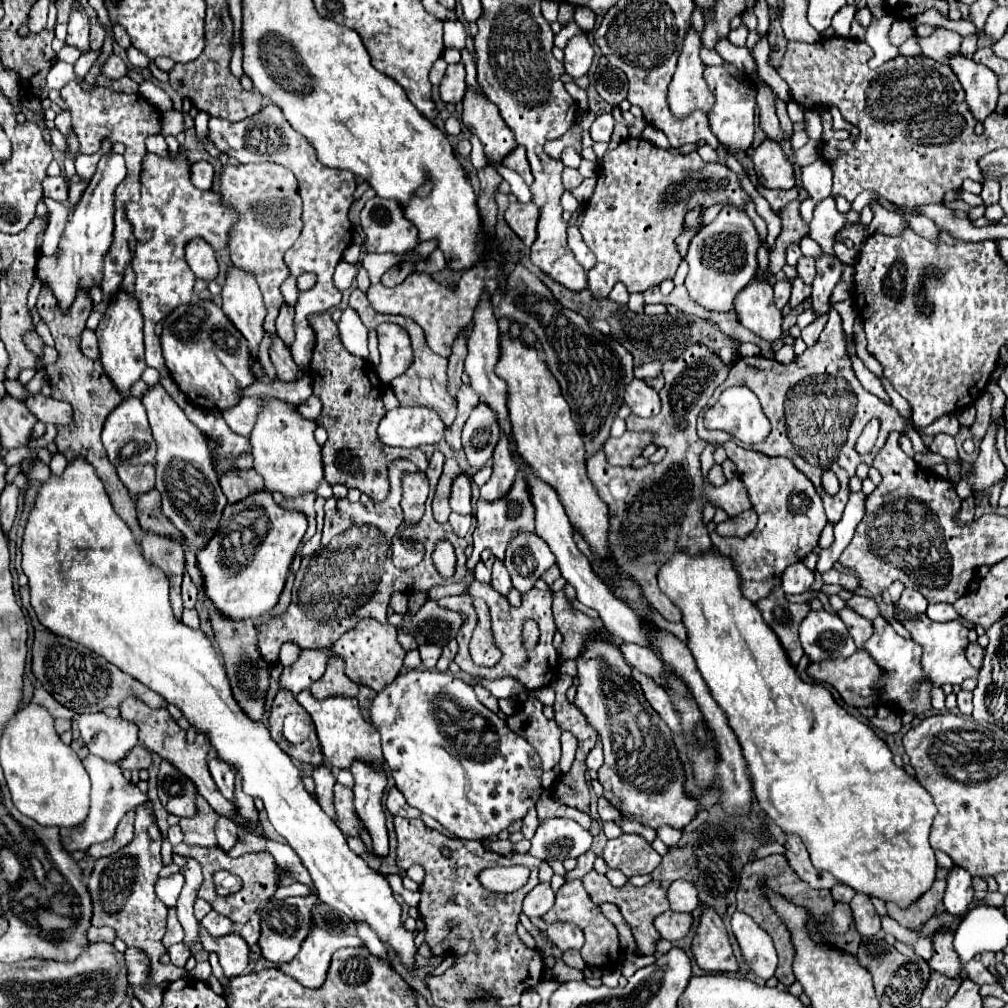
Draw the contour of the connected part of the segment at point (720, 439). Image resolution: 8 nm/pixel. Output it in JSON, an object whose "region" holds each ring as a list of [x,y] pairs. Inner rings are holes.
{"region":[[[697,421],[697,432],[700,438],[709,443],[723,444],[726,441],[734,440],[729,433],[720,430],[709,430],[702,425],[702,421]]]}

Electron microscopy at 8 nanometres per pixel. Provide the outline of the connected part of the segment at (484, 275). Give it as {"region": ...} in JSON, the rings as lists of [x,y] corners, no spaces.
{"region":[[[493,260],[489,264],[481,264],[473,270],[467,270],[461,276],[461,284],[459,284],[457,292],[441,286],[429,274],[415,272],[413,276],[405,278],[403,284],[393,286],[393,288],[383,286],[381,282],[371,284],[367,290],[367,298],[373,306],[373,310],[377,310],[377,312],[401,314],[401,316],[413,318],[425,330],[427,346],[441,356],[449,356],[457,334],[471,322],[473,310],[477,308],[477,302],[481,300],[481,296],[483,294],[491,296],[497,290],[497,270],[499,270],[499,264]]]}

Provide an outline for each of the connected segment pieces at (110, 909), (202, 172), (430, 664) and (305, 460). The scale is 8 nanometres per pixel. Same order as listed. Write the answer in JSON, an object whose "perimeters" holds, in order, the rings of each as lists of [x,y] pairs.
{"perimeters":[[[[153,802],[135,808],[135,838],[123,846],[119,852],[105,856],[95,862],[95,868],[87,880],[89,896],[93,898],[93,926],[109,926],[117,936],[129,946],[143,950],[151,960],[149,976],[143,984],[145,990],[159,986],[163,980],[177,980],[187,976],[187,970],[177,966],[163,966],[159,958],[167,952],[163,946],[163,936],[167,932],[167,906],[155,896],[153,886],[163,868],[161,862],[161,832],[153,816]]],[[[195,162],[191,168],[191,182],[199,190],[211,190],[213,186],[213,166],[209,162]]],[[[425,644],[425,646],[419,646],[419,654],[421,654],[421,662],[427,670],[435,668],[439,656],[441,656],[441,648],[439,646],[433,646],[433,644]]],[[[261,396],[263,402],[261,412],[257,414],[257,422],[253,432],[249,434],[249,442],[253,448],[255,470],[269,478],[269,492],[281,492],[283,496],[299,496],[303,492],[315,492],[317,484],[323,478],[323,462],[321,462],[321,448],[315,442],[315,428],[313,420],[303,418],[297,412],[295,404],[283,402],[279,398]]]]}

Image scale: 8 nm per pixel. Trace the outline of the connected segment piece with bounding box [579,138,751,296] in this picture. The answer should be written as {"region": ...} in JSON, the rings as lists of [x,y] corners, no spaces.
{"region":[[[627,138],[615,150],[609,150],[601,160],[601,172],[595,186],[593,196],[585,202],[583,222],[579,226],[585,244],[597,258],[597,266],[587,272],[589,290],[593,294],[605,296],[617,282],[623,282],[629,292],[645,292],[649,286],[663,282],[665,278],[673,278],[677,266],[683,256],[677,254],[677,234],[681,234],[685,224],[685,212],[693,208],[709,208],[715,204],[745,208],[749,202],[749,194],[743,190],[739,176],[725,168],[719,162],[705,162],[701,166],[701,158],[697,152],[689,154],[671,154],[663,148],[651,146],[645,140]]]}

